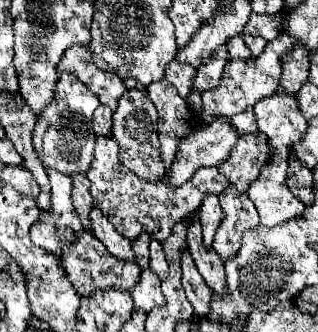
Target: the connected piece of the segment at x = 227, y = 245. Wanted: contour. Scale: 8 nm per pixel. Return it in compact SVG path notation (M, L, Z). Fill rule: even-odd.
M234 186L220 194L220 206L226 218L214 236L212 248L220 254L220 258L230 258L238 252L244 232L258 226L258 212L252 200Z

